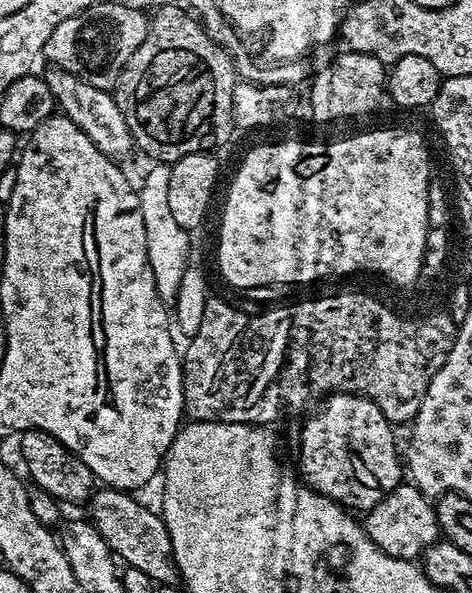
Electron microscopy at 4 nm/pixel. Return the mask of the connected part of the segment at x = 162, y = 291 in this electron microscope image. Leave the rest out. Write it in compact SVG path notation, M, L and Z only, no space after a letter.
M155 162L151 169L142 177L138 198L141 201L141 214L144 216L145 246L148 247L149 265L156 279L157 293L164 305L173 306L178 298L179 287L184 271L189 264L191 234L180 227L169 208L168 182L171 166L167 162Z

